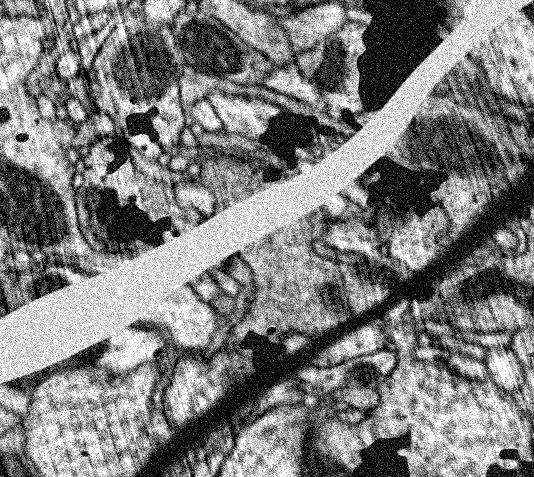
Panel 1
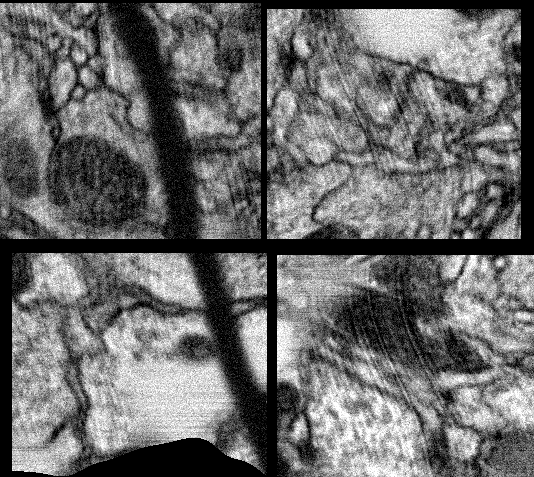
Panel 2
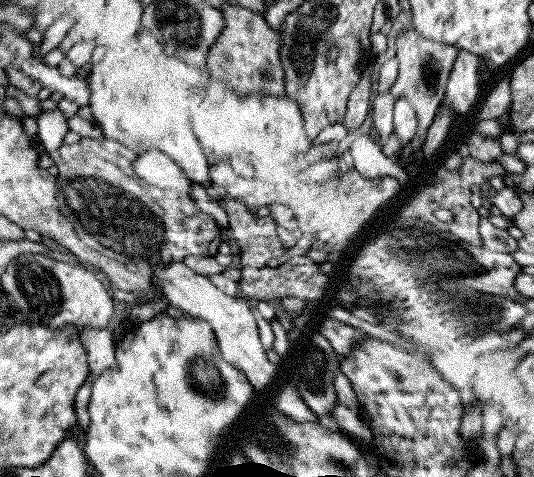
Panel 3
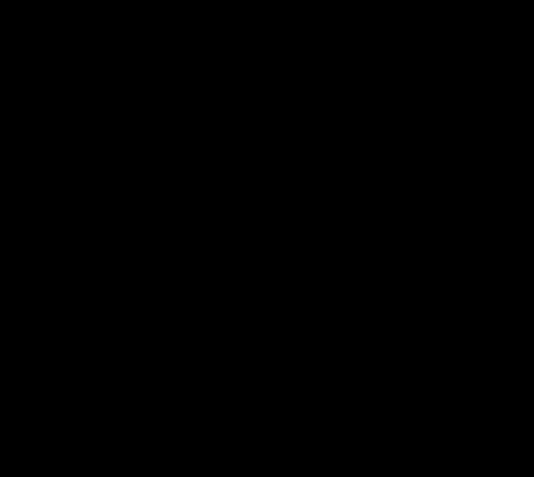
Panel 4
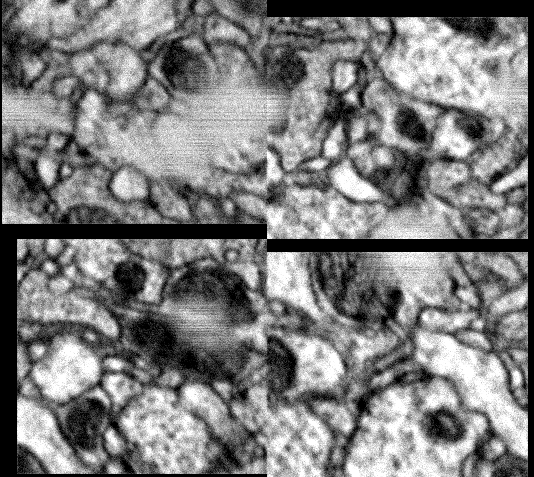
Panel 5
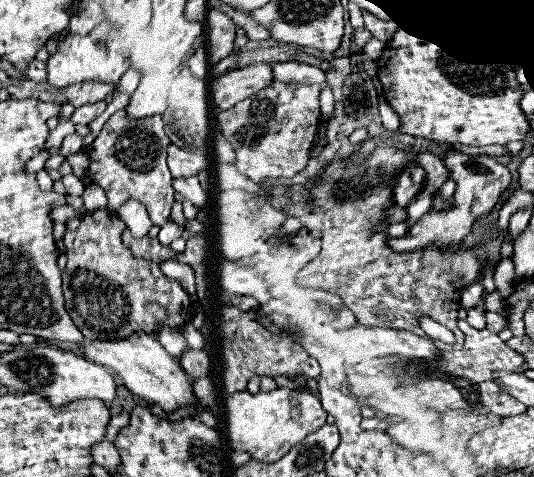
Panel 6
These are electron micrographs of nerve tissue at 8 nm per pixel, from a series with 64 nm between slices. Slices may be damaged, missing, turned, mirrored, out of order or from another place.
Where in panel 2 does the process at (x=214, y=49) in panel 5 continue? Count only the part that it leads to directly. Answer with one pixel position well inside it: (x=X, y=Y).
(x=195, y=59)

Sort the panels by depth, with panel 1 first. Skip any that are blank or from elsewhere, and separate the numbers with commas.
1, 6, 2, 3, 5

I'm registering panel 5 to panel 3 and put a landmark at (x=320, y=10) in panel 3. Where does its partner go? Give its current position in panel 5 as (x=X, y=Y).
(x=287, y=69)

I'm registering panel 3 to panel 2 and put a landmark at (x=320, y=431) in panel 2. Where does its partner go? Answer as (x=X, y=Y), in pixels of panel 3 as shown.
(x=365, y=394)

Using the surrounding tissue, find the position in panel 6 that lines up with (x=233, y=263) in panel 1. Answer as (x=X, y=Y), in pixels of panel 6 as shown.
(x=193, y=310)

